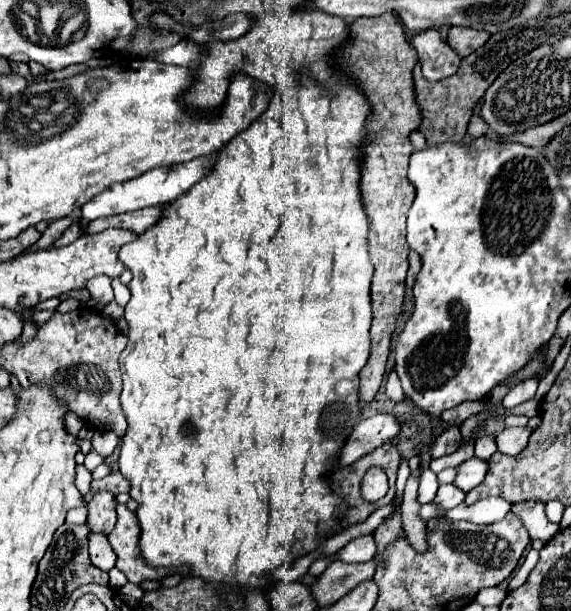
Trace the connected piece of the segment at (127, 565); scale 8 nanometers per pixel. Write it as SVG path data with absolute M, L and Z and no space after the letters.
M117 505L117 523L109 533L109 543L117 553L117 569L123 571L131 583L141 583L145 579L161 581L167 575L187 573L187 569L155 569L143 561L139 553L139 521L125 505Z

